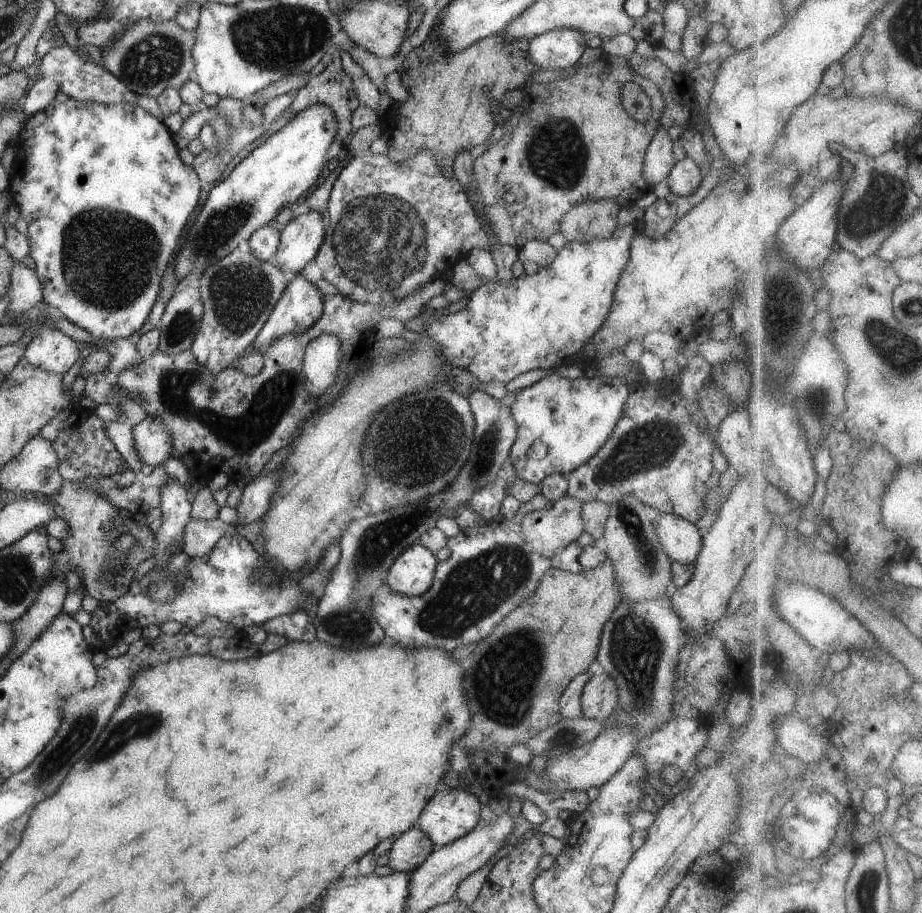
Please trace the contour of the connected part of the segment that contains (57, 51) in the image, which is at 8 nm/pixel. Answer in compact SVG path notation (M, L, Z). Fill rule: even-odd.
M69 45L56 46L52 48L42 60L39 70L35 71L35 76L31 86L27 90L24 105L20 108L27 117L40 112L56 98L58 92L64 92L69 98L79 101L94 101L100 104L113 105L116 103L136 104L136 94L111 72L104 67L97 65L91 59L78 56L77 52Z

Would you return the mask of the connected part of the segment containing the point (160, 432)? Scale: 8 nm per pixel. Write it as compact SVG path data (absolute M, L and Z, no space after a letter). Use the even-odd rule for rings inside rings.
M146 417L132 429L134 448L142 464L157 467L170 458L174 440L161 420Z

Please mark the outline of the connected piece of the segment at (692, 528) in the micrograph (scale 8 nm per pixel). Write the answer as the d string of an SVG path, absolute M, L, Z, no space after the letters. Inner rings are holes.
M658 513L653 522L662 548L674 561L694 563L701 549L702 537L695 523L670 513Z

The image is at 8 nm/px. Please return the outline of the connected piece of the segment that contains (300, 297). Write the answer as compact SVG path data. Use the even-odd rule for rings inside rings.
M299 274L291 281L282 293L280 300L275 304L268 320L264 323L261 331L258 333L256 341L253 343L252 350L258 351L262 356L281 336L287 334L302 334L306 332L323 313L324 296L317 286L304 280Z

